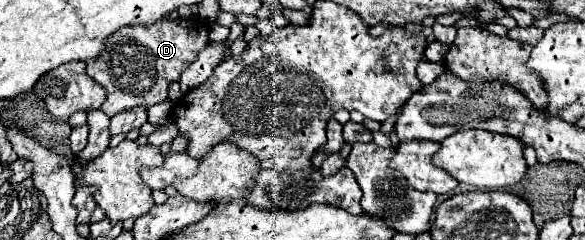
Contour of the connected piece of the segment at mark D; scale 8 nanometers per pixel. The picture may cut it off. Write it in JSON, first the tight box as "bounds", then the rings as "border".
{"bounds":[87,17,209,117],"border":[[[163,17],[151,25],[131,25],[115,31],[105,39],[107,47],[99,57],[87,61],[87,75],[107,89],[101,111],[113,117],[119,111],[143,105],[151,107],[167,99],[169,85],[179,81],[181,73],[209,45],[207,25],[201,19],[173,21]]]}

